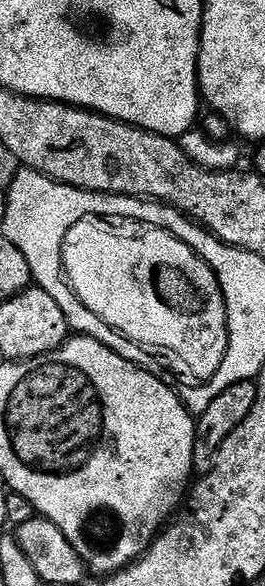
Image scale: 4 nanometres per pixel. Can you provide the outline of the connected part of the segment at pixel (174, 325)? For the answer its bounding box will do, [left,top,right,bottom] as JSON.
[64,213,223,406]

